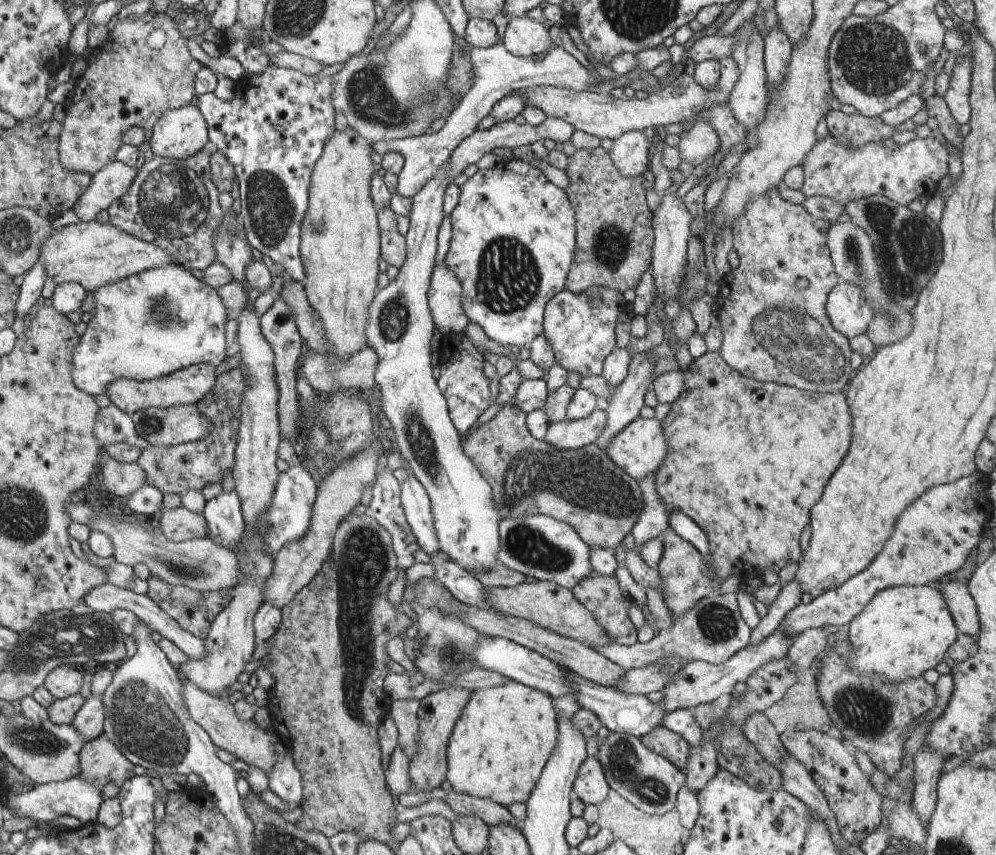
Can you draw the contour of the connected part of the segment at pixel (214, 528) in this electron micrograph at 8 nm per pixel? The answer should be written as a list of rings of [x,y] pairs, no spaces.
[[[219,493],[205,502],[202,515],[206,520],[208,538],[217,546],[234,550],[245,530],[239,499],[234,493]]]

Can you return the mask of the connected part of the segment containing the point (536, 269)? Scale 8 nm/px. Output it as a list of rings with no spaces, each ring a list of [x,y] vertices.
[[[499,161],[491,169],[477,171],[460,186],[458,202],[450,213],[451,236],[444,263],[459,279],[462,285],[462,309],[470,322],[474,322],[488,338],[504,346],[522,347],[525,342],[531,342],[537,335],[542,334],[542,314],[547,301],[564,289],[567,271],[575,254],[574,243],[574,210],[568,201],[565,191],[553,185],[539,169],[529,168],[527,174],[505,168]]]

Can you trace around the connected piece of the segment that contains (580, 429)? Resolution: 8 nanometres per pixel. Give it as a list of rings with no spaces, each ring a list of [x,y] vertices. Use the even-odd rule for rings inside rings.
[[[602,404],[587,416],[577,420],[563,420],[548,425],[545,440],[560,451],[576,451],[595,442],[606,423]]]

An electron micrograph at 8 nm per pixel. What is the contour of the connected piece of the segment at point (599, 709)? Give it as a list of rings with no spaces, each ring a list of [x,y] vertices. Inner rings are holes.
[[[489,637],[480,641],[474,650],[479,668],[495,671],[511,681],[519,682],[553,699],[574,695],[579,709],[591,711],[609,733],[623,733],[640,738],[654,726],[662,724],[665,716],[658,703],[650,702],[645,695],[628,695],[613,687],[601,686],[561,667],[538,652],[522,647],[509,639]]]

